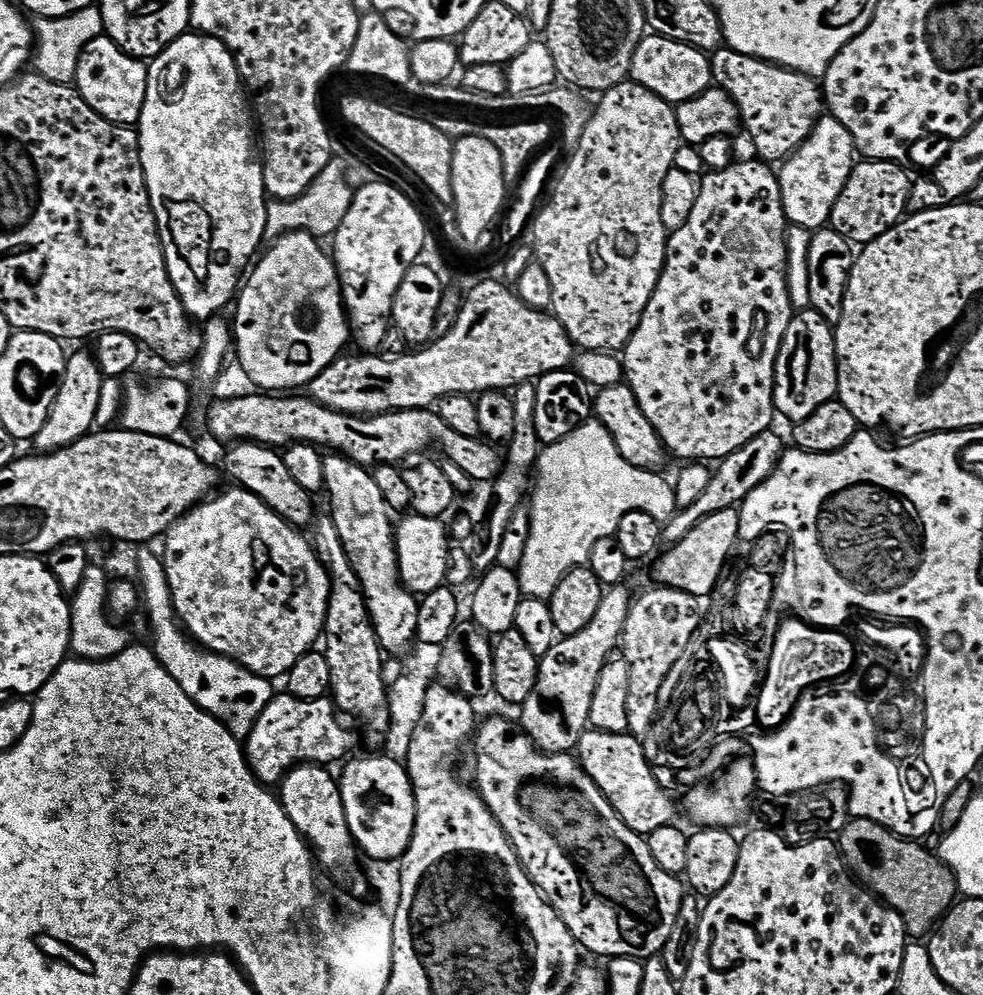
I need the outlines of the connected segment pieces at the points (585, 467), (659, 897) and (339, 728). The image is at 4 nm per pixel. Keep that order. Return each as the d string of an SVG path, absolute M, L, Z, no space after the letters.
M595 418L580 424L566 438L547 445L540 453L539 472L540 477L537 480L535 477L530 492L529 537L518 569L520 591L525 597L549 601L566 574L587 565L594 542L616 535L619 522L626 514L644 511L655 520L667 522L678 511L672 484L664 481L659 471L639 468L626 462L626 458L618 454L618 446L614 446L610 430L606 430L606 426L602 426Z
M500 716L485 724L483 721L474 744L475 740L476 791L503 826L528 877L566 922L581 949L605 958L632 957L641 962L659 957L678 922L686 895L685 881L654 862L647 839L622 822L575 755L541 751L519 723L511 724Z
M276 694L259 714L246 739L246 755L252 772L266 786L276 786L299 764L339 765L356 744L355 734L340 719L341 713L327 695L303 700Z

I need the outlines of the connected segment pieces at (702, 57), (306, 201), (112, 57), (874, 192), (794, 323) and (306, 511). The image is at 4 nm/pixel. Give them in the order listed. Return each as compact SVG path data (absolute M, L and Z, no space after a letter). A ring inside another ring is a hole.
M645 35L644 41L634 50L631 79L646 86L666 103L679 106L688 100L698 98L713 87L712 61L709 53L682 42L674 42L665 36Z
M329 166L324 173L302 194L293 200L272 200L266 210L266 230L264 239L268 242L281 240L291 232L309 232L317 238L335 237L338 226L342 226L342 218L352 205L354 186L348 181L348 173L344 168Z
M100 35L82 50L74 87L90 107L102 114L102 118L125 126L139 125L147 85L148 64L121 50L107 35Z
M861 159L852 169L842 194L838 194L838 202L834 202L830 226L854 246L863 246L882 238L882 234L899 224L909 211L912 182L913 177L908 176L904 166L895 160Z
M811 310L795 313L782 338L776 359L774 402L781 417L799 422L810 418L818 406L837 399L840 391L840 363L836 360L836 334L822 314Z
M236 442L224 456L224 468L228 476L246 492L253 492L257 498L270 510L274 510L281 518L297 528L304 530L313 523L314 511L312 512L313 493L302 490L297 480L290 474L283 455L277 449L267 448L264 444L249 444Z

